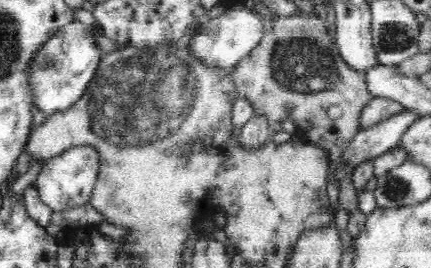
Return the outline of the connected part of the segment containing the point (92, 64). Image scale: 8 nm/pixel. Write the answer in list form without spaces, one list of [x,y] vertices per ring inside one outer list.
[[[77,19],[73,21],[74,26],[66,26],[62,34],[54,33],[54,38],[50,37],[50,42],[45,42],[46,46],[38,51],[38,58],[33,58],[34,66],[29,66],[30,82],[34,82],[34,86],[29,89],[34,90],[33,102],[38,102],[36,108],[47,115],[65,112],[76,104],[89,89],[100,66],[103,52],[96,44],[90,26]]]

